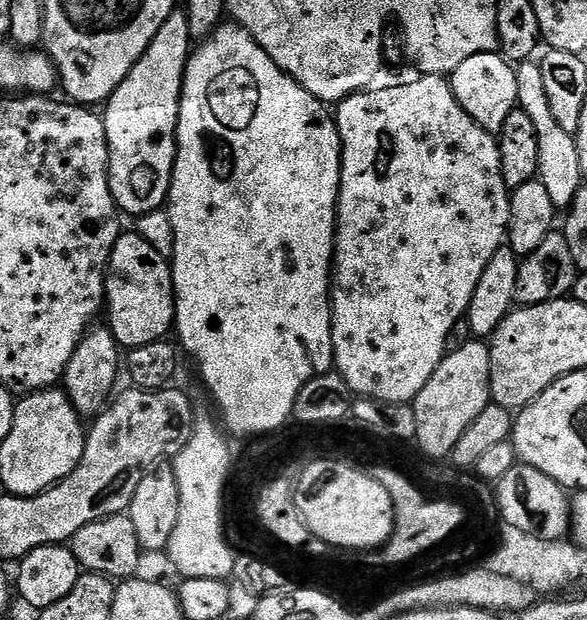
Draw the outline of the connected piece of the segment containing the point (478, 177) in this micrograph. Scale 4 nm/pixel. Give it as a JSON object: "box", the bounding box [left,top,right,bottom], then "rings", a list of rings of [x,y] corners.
{"box":[330,75,510,404],"rings":[[[419,75],[417,79],[410,80],[407,84],[394,84],[391,88],[374,86],[369,90],[357,92],[349,96],[347,100],[341,101],[336,108],[336,123],[340,134],[340,142],[342,143],[342,173],[340,174],[340,186],[338,187],[338,223],[334,230],[334,262],[332,265],[332,291],[330,294],[330,329],[332,330],[332,346],[334,347],[334,368],[355,397],[363,400],[396,402],[397,404],[413,402],[420,394],[420,390],[424,390],[424,385],[428,383],[428,378],[432,378],[432,374],[436,374],[436,366],[440,366],[443,356],[446,355],[445,339],[457,320],[465,317],[468,306],[472,302],[472,294],[476,294],[476,285],[480,283],[480,274],[484,274],[484,266],[488,266],[488,262],[492,262],[492,254],[496,254],[496,250],[503,247],[510,226],[510,192],[506,183],[502,181],[500,150],[498,149],[497,139],[491,133],[485,132],[476,122],[472,122],[472,118],[468,118],[468,114],[464,114],[464,110],[458,105],[456,98],[452,94],[450,81],[447,77]]]}

